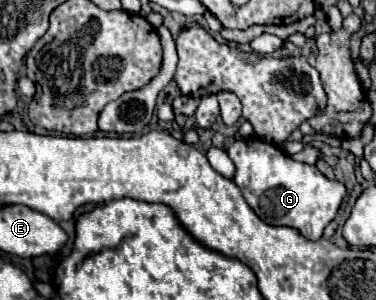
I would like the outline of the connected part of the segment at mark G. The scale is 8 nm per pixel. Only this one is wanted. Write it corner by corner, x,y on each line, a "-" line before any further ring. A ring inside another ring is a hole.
256,136
234,140
228,156
236,164
234,182
242,190
248,206
272,226
292,226
304,238
318,240
330,220
334,220
346,188
338,180
328,180
316,166
292,160
280,146
272,146

